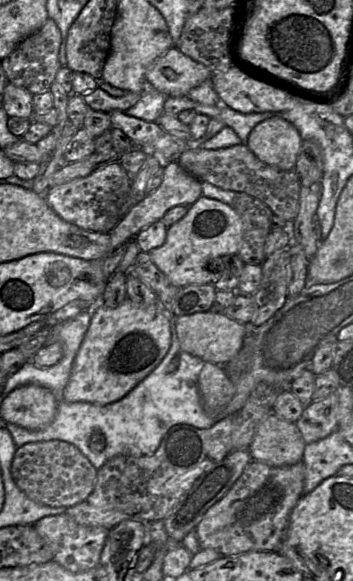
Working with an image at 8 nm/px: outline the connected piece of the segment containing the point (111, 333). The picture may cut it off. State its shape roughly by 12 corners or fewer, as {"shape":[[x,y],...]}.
{"shape":[[97,305],[63,400],[107,405],[156,368],[172,312]]}

